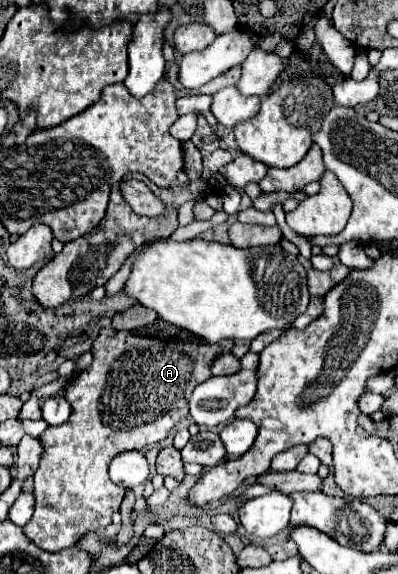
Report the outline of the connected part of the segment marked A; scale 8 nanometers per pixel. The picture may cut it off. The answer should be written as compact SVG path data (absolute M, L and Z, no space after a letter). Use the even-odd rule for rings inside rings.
M106 327L100 331L92 345L94 363L76 375L66 387L66 399L72 405L72 415L64 425L48 427L40 439L44 453L40 467L34 473L34 497L36 507L28 525L24 525L26 537L44 551L60 551L74 547L88 531L104 529L112 523L112 513L118 511L124 499L124 487L118 487L108 477L110 459L118 453L144 449L148 445L164 441L174 425L188 415L188 401L194 387L212 377L210 367L218 355L226 349L226 341L220 343L178 343L152 337L140 337L130 331L116 331Z

